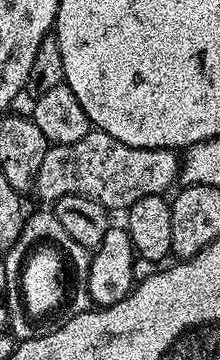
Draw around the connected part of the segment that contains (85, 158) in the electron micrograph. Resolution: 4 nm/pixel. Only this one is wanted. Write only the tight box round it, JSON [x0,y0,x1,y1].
[35,130,181,210]

